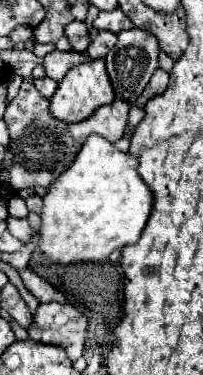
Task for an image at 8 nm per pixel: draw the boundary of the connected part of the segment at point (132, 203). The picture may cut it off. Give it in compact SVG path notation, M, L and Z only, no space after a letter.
M90 135L82 145L74 163L58 177L50 187L48 193L42 197L42 229L40 229L40 251L50 259L50 263L100 263L106 261L114 249L122 249L140 239L142 229L152 211L152 191L142 181L136 171L138 159L128 153L120 151L114 143L106 141L104 137Z

